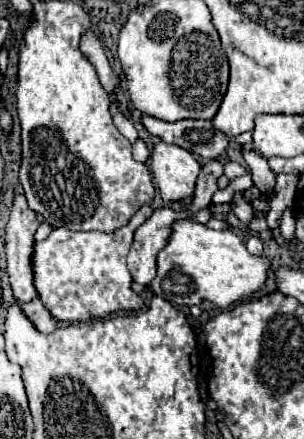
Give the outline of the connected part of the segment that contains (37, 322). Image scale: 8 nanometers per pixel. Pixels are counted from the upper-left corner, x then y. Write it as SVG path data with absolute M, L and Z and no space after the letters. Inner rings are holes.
M35 298L33 302L27 302L27 304L21 304L21 310L23 314L31 320L31 324L43 332L43 334L51 334L55 328L57 328L57 320L47 312L47 308L43 306L43 302L39 298Z

